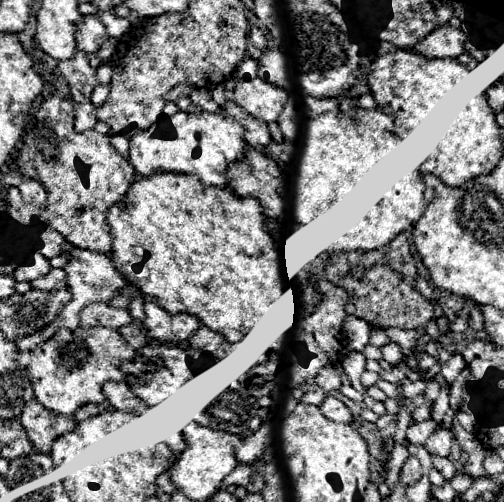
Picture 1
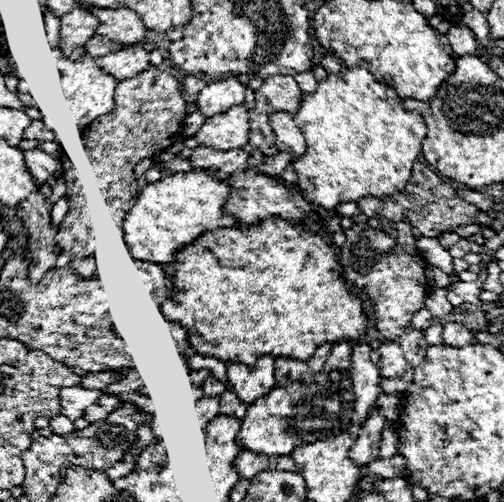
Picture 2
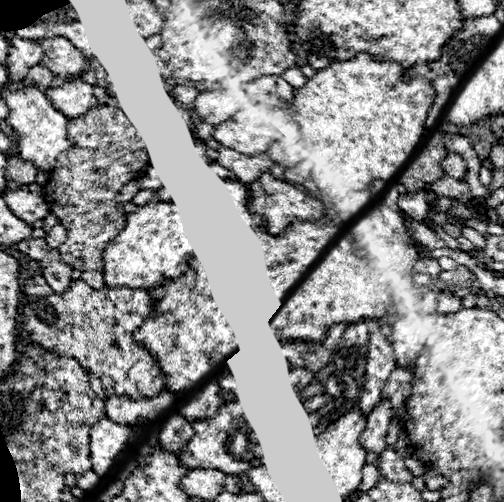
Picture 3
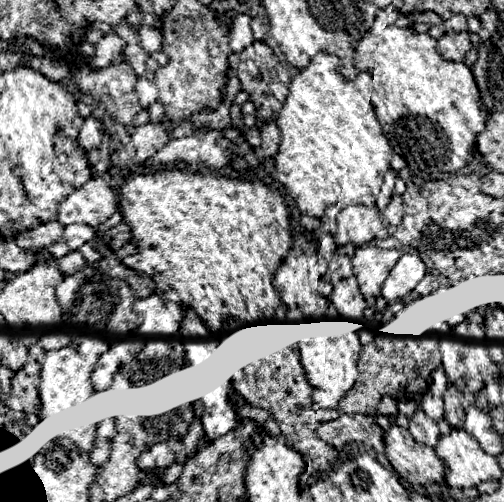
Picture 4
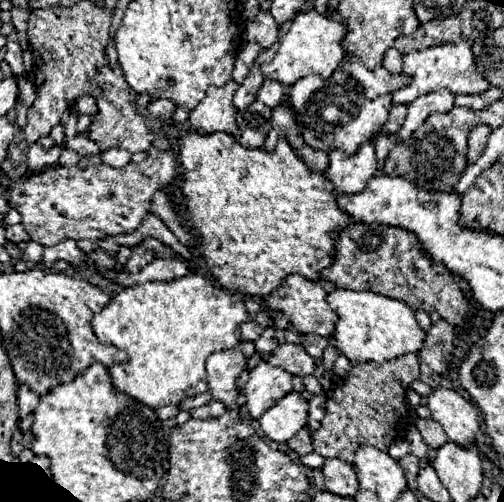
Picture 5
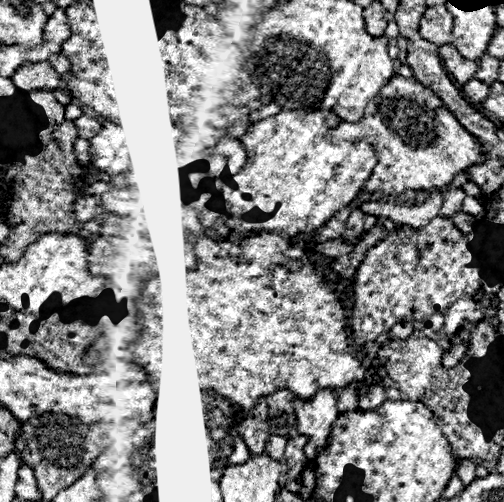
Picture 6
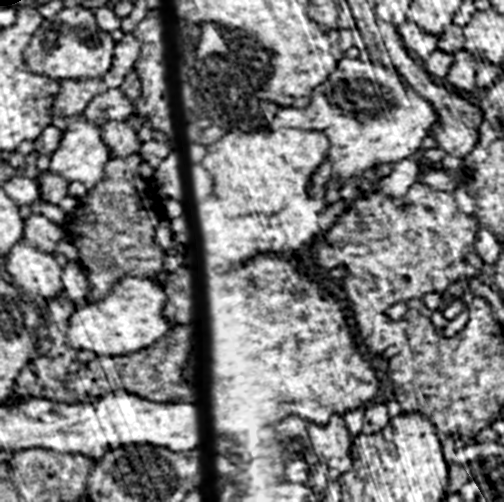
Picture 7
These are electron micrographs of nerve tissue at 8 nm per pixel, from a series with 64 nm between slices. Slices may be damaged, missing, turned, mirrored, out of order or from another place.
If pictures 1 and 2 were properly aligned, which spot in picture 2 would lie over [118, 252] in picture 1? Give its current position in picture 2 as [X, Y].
[187, 341]

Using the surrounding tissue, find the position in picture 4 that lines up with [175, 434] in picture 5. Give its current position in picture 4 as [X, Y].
[415, 185]

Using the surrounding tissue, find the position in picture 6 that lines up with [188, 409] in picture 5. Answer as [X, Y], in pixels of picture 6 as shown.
[254, 117]

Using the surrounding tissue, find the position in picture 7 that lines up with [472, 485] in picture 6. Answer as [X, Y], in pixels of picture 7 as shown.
[466, 490]

